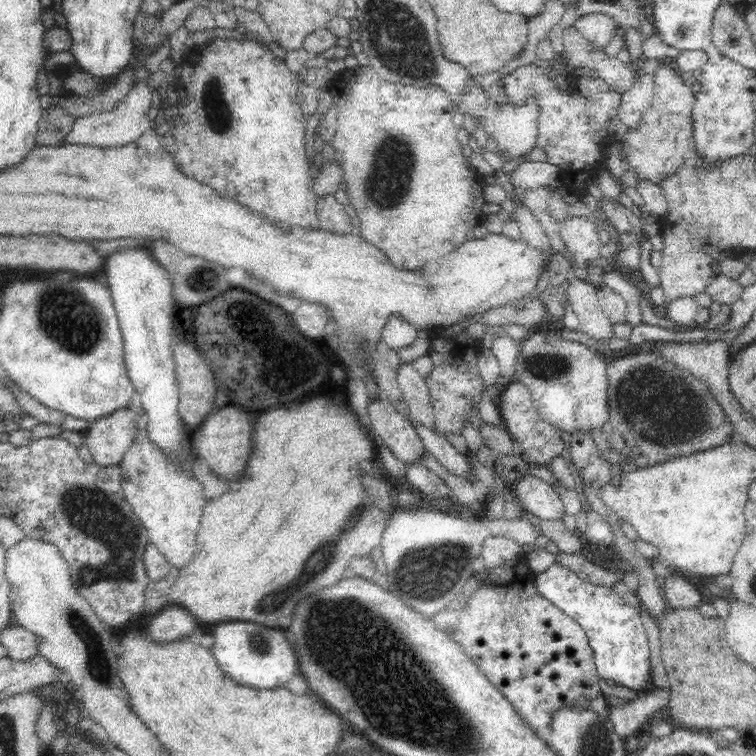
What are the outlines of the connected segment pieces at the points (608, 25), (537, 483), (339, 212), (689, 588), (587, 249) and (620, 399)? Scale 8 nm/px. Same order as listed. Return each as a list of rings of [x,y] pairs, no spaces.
[[[590,13],[580,17],[575,22],[575,28],[580,34],[587,37],[587,41],[593,48],[604,49],[616,36],[617,22],[607,14]]]
[[[526,475],[514,484],[516,501],[525,512],[534,514],[541,520],[560,520],[564,505],[552,486],[534,475]]]
[[[326,194],[319,197],[316,202],[316,214],[322,229],[336,233],[336,235],[347,235],[355,230],[350,223],[350,217],[344,211],[344,205],[338,203],[334,194]]]
[[[673,571],[664,588],[661,588],[661,593],[670,609],[694,609],[701,605],[699,590],[688,583],[685,574],[680,572]]]
[[[570,217],[561,223],[560,236],[579,267],[586,268],[587,262],[601,257],[603,244],[598,232],[598,227],[586,217]]]
[[[645,349],[641,353],[635,355],[626,355],[625,357],[617,358],[606,365],[606,374],[608,381],[608,420],[606,424],[589,430],[589,435],[595,442],[597,448],[601,452],[601,457],[611,464],[620,464],[621,472],[628,473],[634,472],[636,469],[648,468],[654,464],[666,462],[666,460],[672,460],[672,458],[678,458],[700,452],[706,449],[720,446],[721,444],[728,443],[733,439],[737,439],[734,432],[732,421],[724,414],[724,409],[720,407],[720,404],[715,400],[713,395],[708,391],[708,387],[703,385],[696,376],[691,375],[688,371],[682,367],[675,365],[670,360],[666,360],[659,353]]]

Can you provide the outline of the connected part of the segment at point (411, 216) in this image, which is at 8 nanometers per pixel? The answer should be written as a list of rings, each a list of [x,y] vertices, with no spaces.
[[[353,66],[343,69],[339,74],[332,79],[326,89],[330,92],[333,98],[333,104],[326,112],[325,116],[319,120],[317,126],[317,134],[322,138],[323,142],[329,142],[333,146],[335,154],[335,162],[341,166],[343,170],[343,180],[346,182],[346,192],[349,198],[349,204],[355,208],[357,217],[361,222],[361,229],[357,231],[368,243],[378,247],[381,252],[384,252],[392,264],[396,264],[396,268],[424,268],[428,272],[428,262],[436,261],[438,256],[444,256],[448,252],[452,252],[456,246],[460,246],[462,242],[466,242],[468,236],[468,226],[473,228],[482,224],[485,215],[482,213],[482,205],[485,203],[483,197],[483,184],[480,184],[476,177],[478,173],[471,166],[469,160],[462,155],[462,147],[456,139],[458,128],[452,121],[455,108],[452,101],[444,90],[440,88],[414,88],[414,86],[404,86],[388,82],[378,76],[374,68],[368,66]]]

